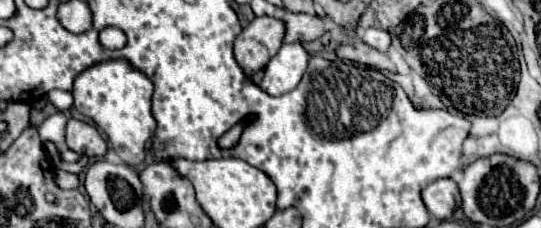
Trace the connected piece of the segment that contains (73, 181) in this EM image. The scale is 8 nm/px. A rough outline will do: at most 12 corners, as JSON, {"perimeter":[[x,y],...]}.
{"perimeter":[[56,171],[55,181],[61,189],[77,189],[77,175]]}

